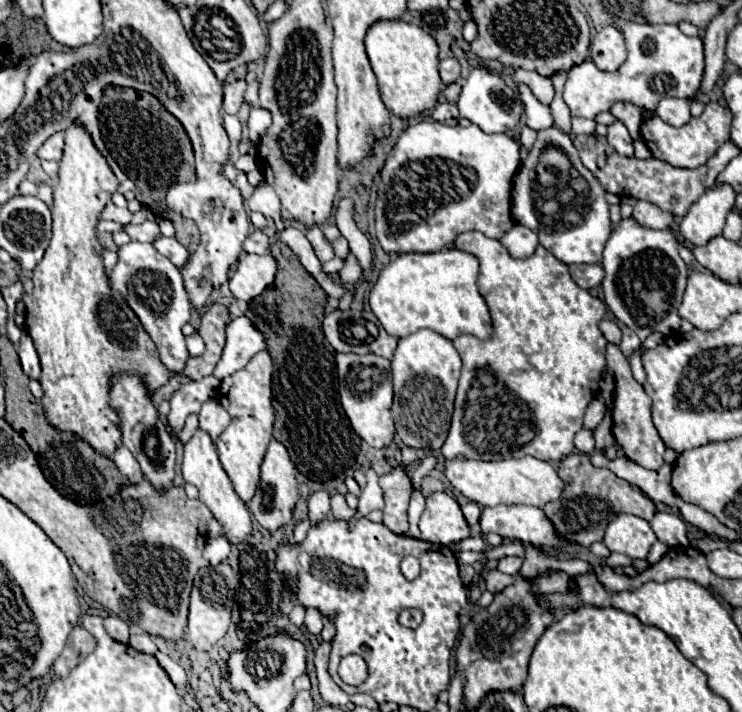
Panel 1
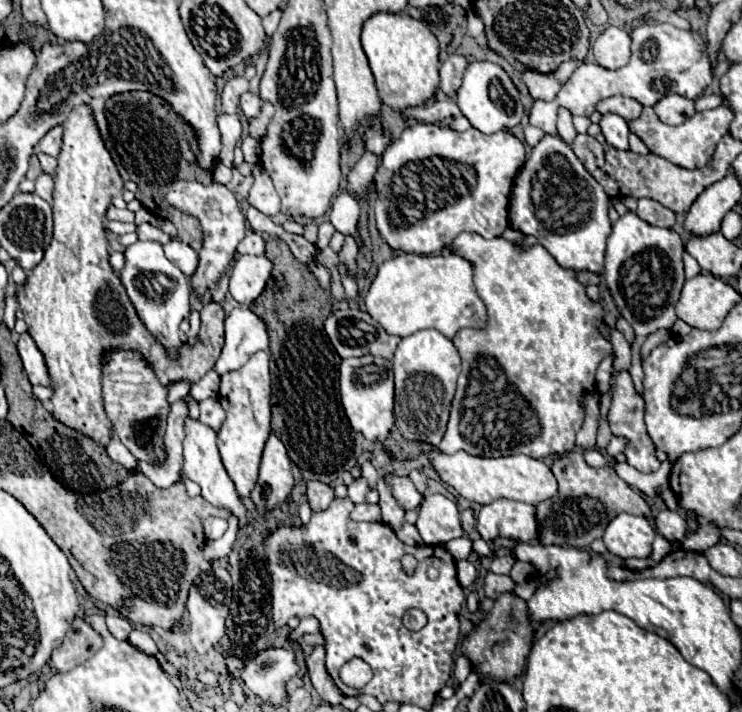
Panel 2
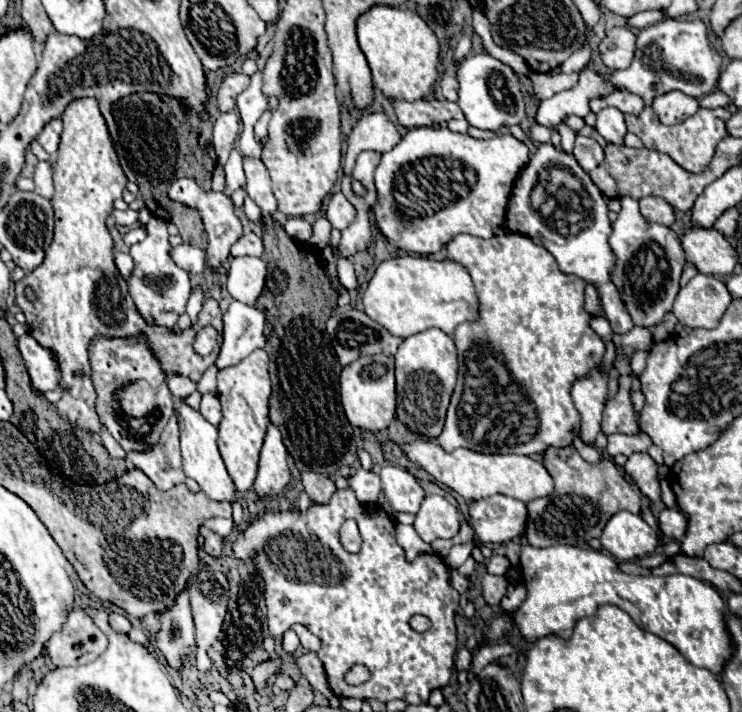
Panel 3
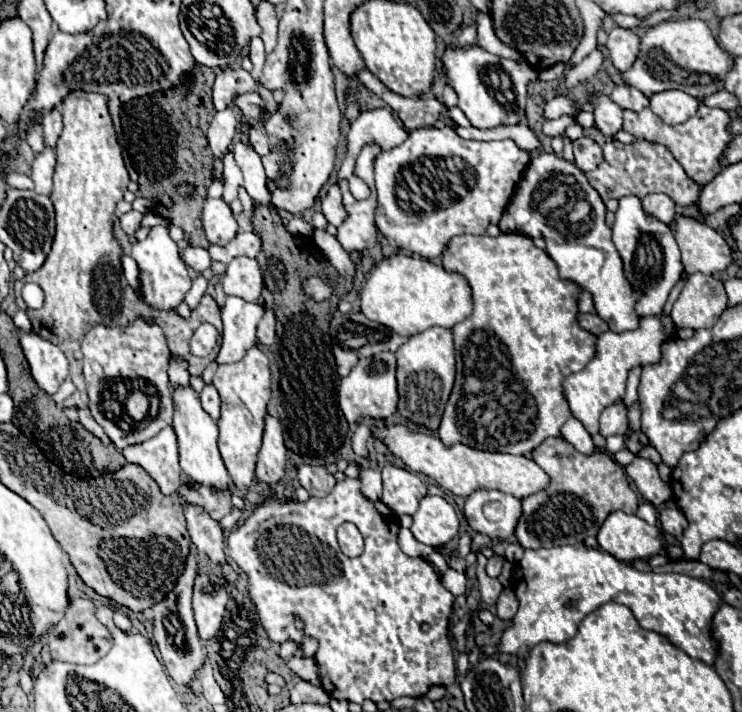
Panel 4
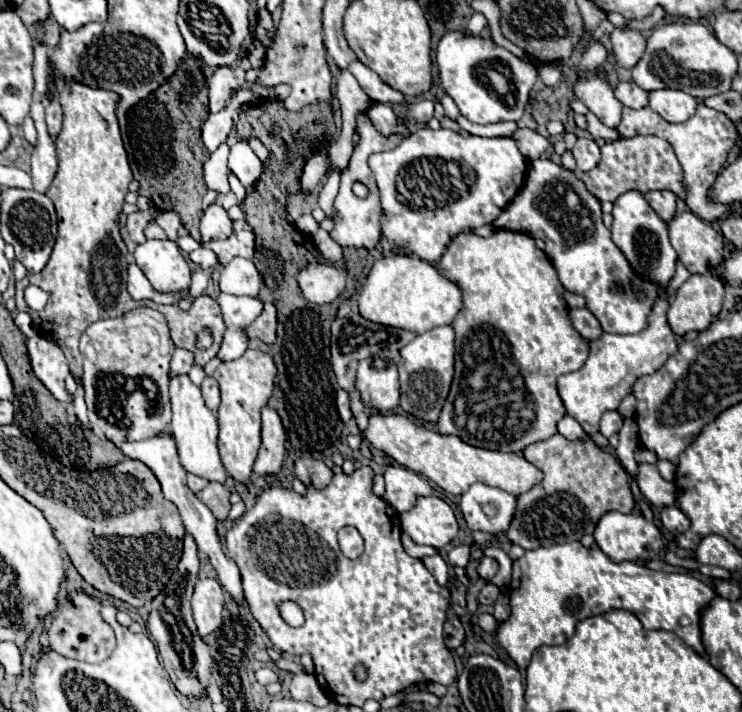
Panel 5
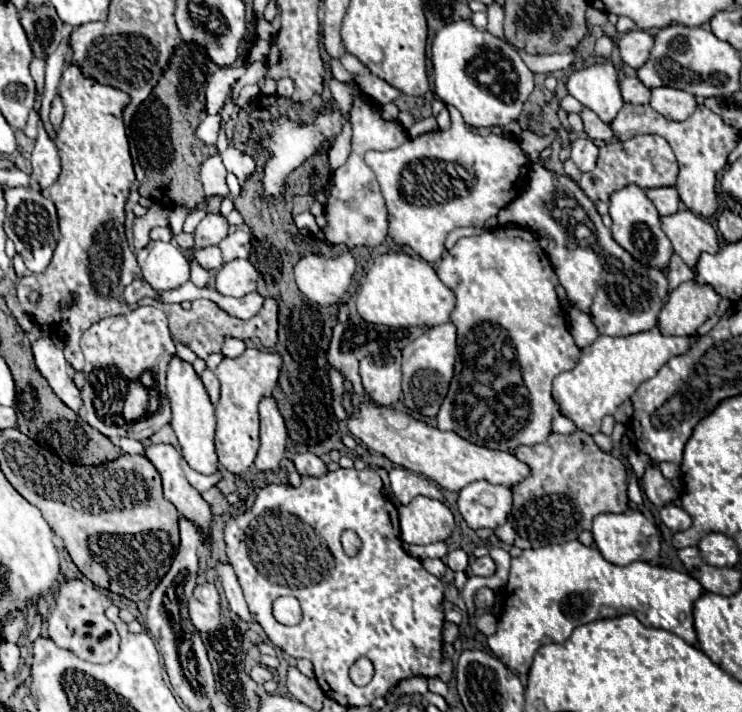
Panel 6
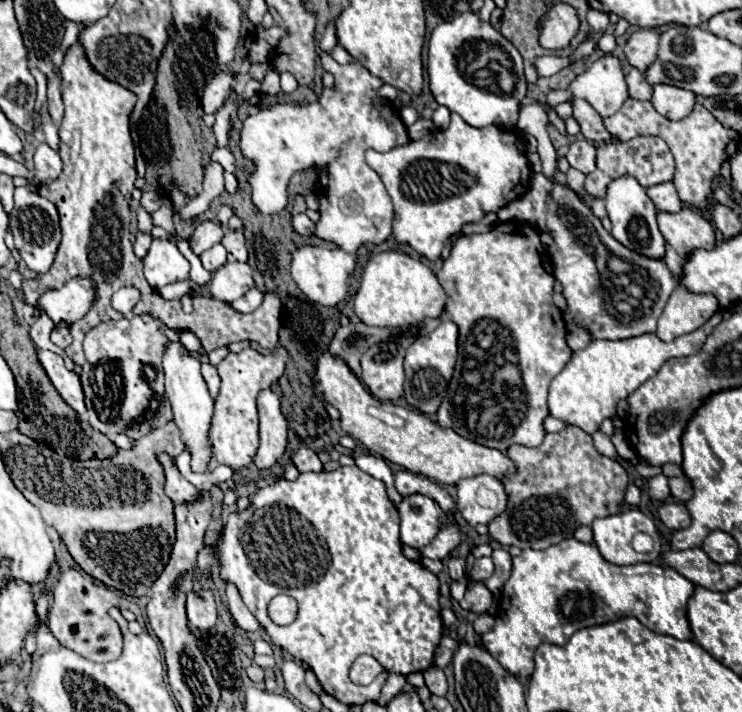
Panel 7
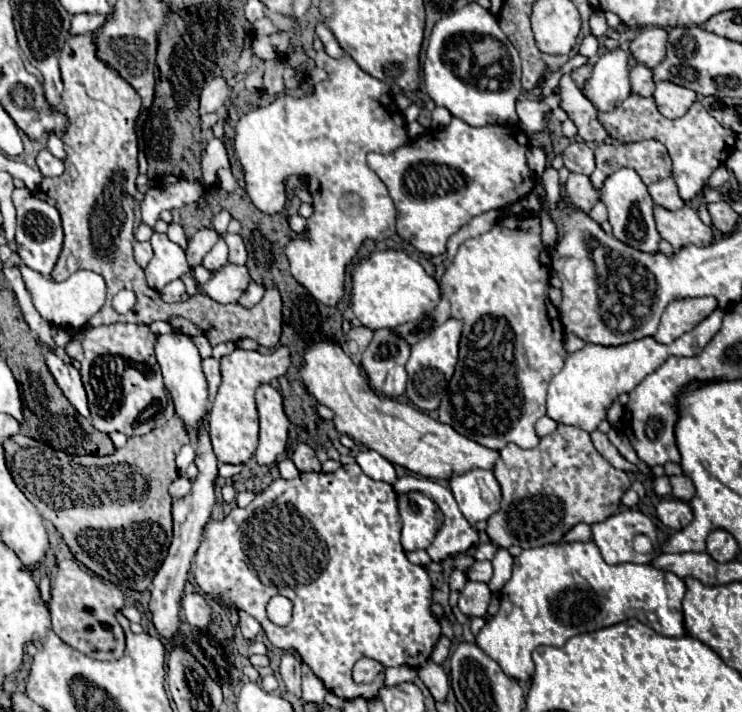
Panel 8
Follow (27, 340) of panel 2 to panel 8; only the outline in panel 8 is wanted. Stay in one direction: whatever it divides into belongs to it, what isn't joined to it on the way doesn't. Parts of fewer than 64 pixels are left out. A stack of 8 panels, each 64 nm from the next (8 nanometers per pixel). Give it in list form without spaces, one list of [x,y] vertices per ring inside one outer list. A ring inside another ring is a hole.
[[[46,352],[46,364],[54,376],[54,380],[58,382],[58,386],[62,388],[64,396],[70,400],[70,404],[84,416],[90,420],[90,410],[88,410],[88,398],[86,398],[86,390],[82,386],[80,380],[80,372],[72,366],[66,364],[62,358],[58,358],[52,352]]]

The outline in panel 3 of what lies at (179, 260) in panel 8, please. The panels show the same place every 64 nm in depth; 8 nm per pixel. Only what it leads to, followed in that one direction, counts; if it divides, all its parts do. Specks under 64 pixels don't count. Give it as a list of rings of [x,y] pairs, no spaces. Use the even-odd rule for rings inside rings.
[[[152,218],[148,222],[146,240],[142,240],[130,248],[130,256],[134,258],[134,272],[128,280],[128,286],[130,286],[130,294],[132,294],[140,314],[148,322],[162,324],[162,326],[174,330],[178,316],[184,312],[192,286],[190,286],[188,274],[172,260],[170,254],[172,254],[172,244],[168,242],[166,222],[162,218]]]

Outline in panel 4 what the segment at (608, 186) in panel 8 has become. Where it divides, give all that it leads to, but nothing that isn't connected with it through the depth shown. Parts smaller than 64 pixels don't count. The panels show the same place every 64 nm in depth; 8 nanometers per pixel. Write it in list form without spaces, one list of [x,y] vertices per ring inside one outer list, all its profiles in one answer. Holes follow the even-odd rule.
[[[624,196],[620,198],[620,206],[616,210],[616,220],[612,226],[612,242],[616,244],[624,260],[624,272],[630,284],[644,294],[644,298],[640,298],[640,304],[636,304],[636,312],[640,312],[640,316],[660,312],[672,286],[680,280],[680,274],[684,270],[680,262],[680,250],[676,246],[670,226],[662,224],[654,216],[648,216],[638,196]]]

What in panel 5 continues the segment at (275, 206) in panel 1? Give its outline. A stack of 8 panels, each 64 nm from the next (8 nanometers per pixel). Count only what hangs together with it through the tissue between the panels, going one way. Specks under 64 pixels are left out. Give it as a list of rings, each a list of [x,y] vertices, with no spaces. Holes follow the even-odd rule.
[[[236,142],[228,154],[228,168],[240,178],[242,186],[250,190],[262,174],[262,162],[246,142]]]

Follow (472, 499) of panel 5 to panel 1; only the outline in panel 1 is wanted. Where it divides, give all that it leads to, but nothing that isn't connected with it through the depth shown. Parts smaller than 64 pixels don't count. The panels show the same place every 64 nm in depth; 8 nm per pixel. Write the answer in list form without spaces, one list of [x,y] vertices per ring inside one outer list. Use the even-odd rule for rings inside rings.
[[[498,504],[484,508],[480,516],[482,534],[500,534],[508,540],[520,540],[538,548],[560,548],[564,542],[552,536],[552,524],[544,520],[544,512],[526,504]]]

